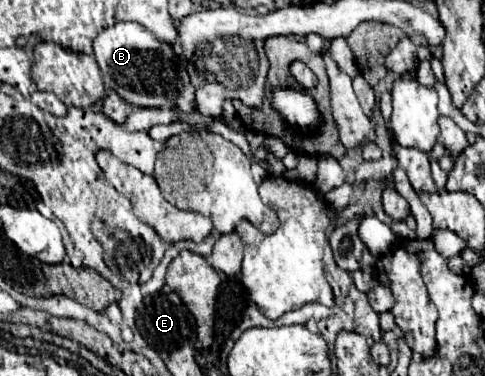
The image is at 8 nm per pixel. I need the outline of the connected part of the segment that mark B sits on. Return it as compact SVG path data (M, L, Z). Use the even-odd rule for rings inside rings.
M119 21L95 39L93 49L105 85L117 91L127 103L137 107L177 107L183 113L197 111L197 105L193 105L193 83L185 61L181 61L173 45L157 41L157 37L143 25Z

